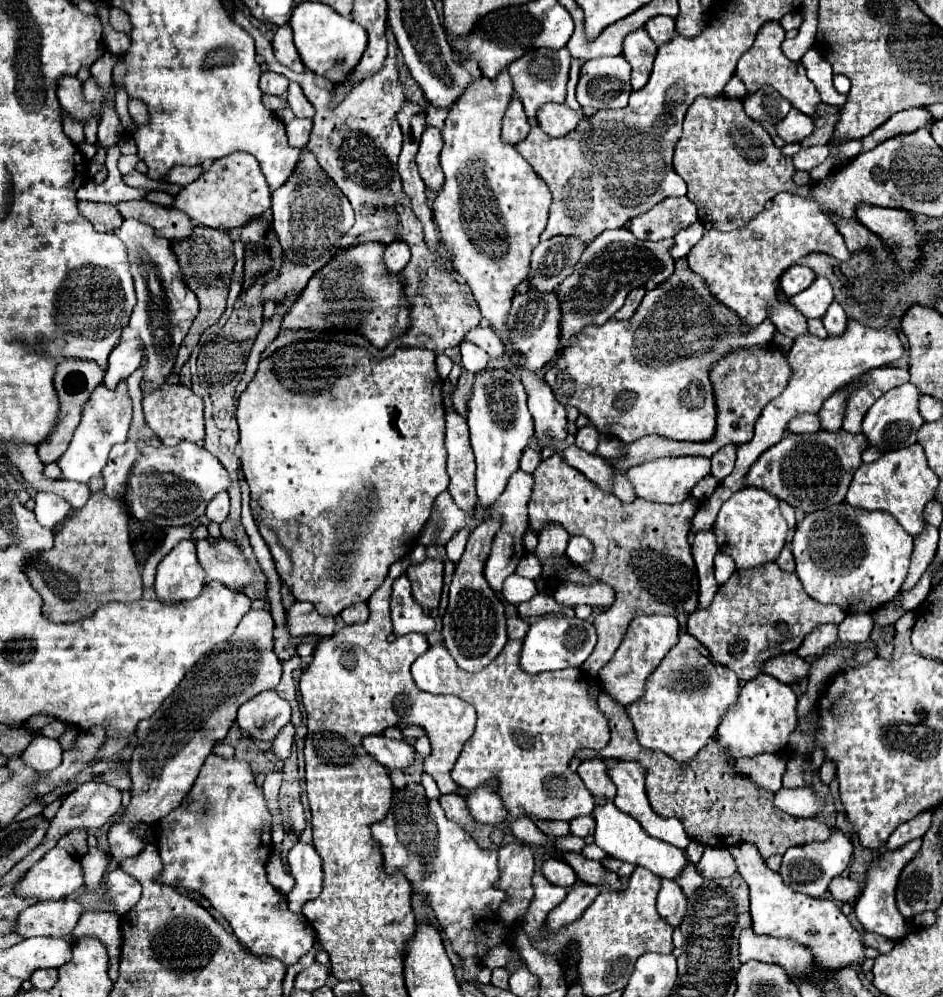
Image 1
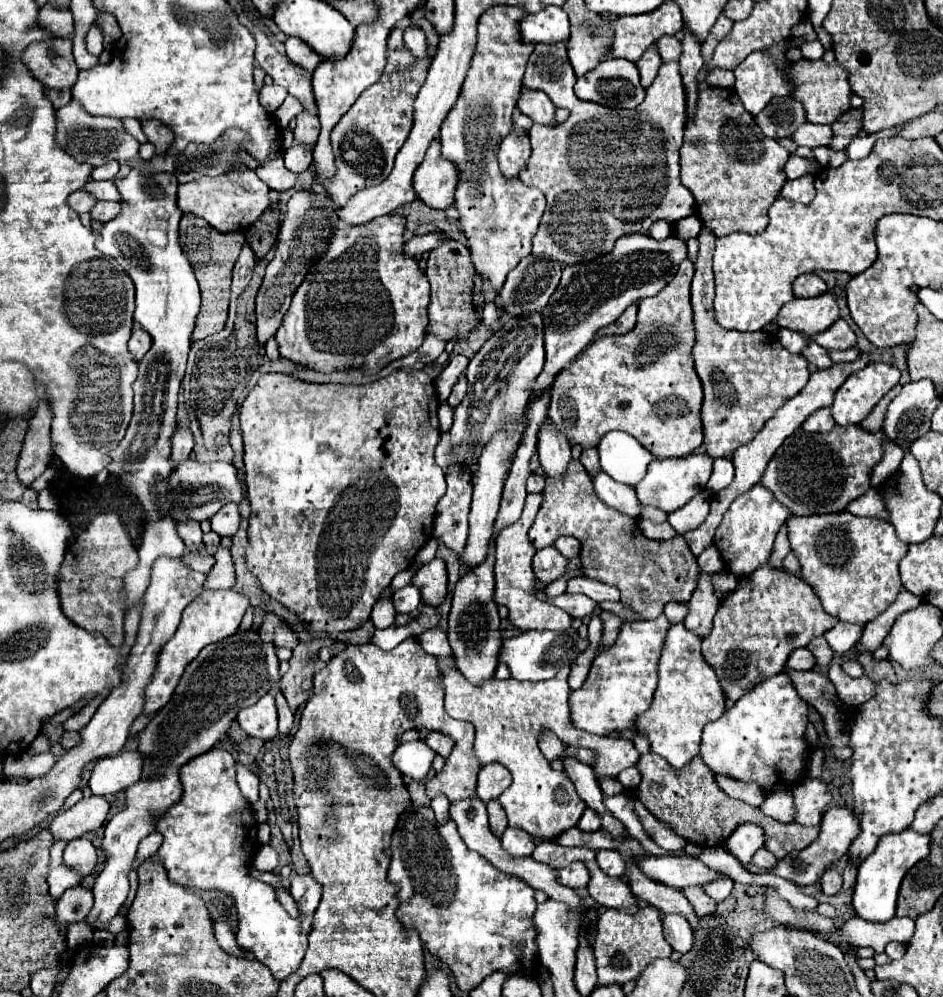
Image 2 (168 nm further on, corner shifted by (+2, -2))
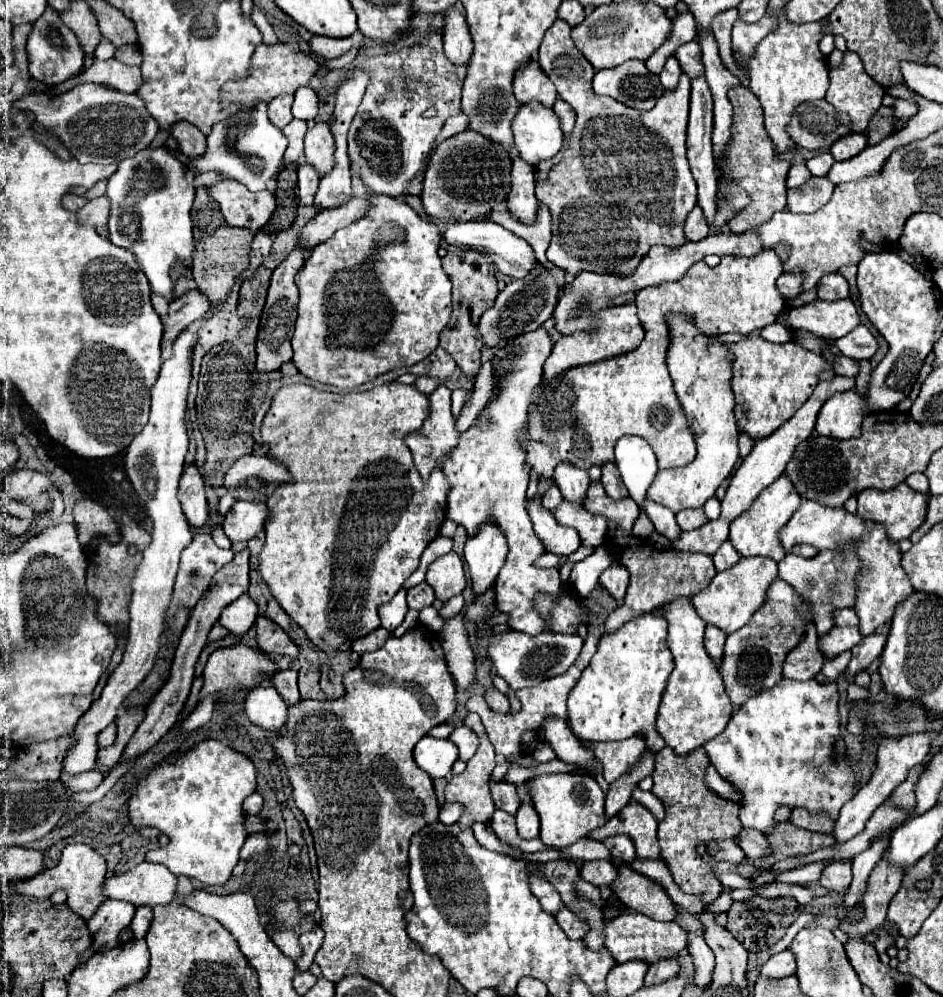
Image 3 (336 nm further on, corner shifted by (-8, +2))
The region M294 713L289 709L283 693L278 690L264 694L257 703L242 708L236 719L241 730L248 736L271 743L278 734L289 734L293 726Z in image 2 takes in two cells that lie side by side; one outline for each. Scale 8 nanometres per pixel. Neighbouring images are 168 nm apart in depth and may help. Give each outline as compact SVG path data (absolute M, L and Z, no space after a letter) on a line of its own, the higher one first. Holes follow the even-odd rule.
M278 690L273 692L276 701L276 707L278 711L278 734L285 736L289 734L291 726L293 726L294 713L289 709L283 693Z
M273 692L264 694L257 703L242 708L236 716L241 730L248 736L271 743L278 735L278 711Z

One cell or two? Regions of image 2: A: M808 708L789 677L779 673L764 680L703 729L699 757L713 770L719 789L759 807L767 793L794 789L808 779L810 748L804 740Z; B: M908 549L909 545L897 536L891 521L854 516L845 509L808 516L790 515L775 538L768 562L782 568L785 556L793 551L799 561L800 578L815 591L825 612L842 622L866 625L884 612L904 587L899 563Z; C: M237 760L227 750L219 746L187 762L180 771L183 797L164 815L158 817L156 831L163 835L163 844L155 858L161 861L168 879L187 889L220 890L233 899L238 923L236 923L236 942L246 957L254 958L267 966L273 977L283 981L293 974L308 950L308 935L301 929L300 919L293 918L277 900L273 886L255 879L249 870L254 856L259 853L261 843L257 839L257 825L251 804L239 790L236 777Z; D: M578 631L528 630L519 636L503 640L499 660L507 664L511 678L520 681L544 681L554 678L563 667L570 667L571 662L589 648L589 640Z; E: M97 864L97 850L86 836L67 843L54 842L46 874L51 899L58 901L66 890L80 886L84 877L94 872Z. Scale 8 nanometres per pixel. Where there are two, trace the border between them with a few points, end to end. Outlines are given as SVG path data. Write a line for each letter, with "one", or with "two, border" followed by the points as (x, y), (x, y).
A: two, border (716, 774), (723, 773), (740, 780), (755, 782), (768, 792)
B: two, border (786, 523), (787, 537), (791, 550)
C: one
D: one
E: two, border (66, 843), (62, 851), (62, 860), (84, 876)

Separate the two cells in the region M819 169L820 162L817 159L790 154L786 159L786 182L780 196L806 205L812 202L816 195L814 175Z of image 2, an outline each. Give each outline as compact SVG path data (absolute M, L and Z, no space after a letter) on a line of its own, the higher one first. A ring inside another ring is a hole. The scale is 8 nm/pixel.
M790 154L786 159L785 175L786 179L793 180L806 174L815 175L820 169L820 162L817 159L804 158L797 154Z
M806 174L806 176L800 176L793 180L786 179L780 192L780 196L784 196L784 198L790 198L795 202L806 205L813 201L815 195L816 189L814 175L812 174Z

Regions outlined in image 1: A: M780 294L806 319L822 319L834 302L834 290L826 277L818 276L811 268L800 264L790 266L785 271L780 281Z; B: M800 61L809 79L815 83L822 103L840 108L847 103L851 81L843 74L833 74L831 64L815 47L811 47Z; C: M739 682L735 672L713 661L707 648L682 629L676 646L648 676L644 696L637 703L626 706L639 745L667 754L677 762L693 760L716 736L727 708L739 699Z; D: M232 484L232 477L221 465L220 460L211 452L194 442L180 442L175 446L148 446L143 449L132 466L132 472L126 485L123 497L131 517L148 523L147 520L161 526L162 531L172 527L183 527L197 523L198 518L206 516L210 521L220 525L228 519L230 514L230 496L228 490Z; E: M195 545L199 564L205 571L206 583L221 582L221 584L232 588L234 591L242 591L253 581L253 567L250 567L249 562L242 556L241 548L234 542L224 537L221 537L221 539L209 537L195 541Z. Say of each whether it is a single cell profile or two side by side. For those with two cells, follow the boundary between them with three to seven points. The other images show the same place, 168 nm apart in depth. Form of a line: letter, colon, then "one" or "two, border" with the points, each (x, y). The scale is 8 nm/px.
A: two, border (818, 276), (803, 291), (799, 291), (787, 298)
B: two, border (833, 74), (831, 76), (832, 85), (840, 93), (847, 95)
C: one
D: two, border (227, 491), (221, 491), (207, 505), (204, 514)
E: one

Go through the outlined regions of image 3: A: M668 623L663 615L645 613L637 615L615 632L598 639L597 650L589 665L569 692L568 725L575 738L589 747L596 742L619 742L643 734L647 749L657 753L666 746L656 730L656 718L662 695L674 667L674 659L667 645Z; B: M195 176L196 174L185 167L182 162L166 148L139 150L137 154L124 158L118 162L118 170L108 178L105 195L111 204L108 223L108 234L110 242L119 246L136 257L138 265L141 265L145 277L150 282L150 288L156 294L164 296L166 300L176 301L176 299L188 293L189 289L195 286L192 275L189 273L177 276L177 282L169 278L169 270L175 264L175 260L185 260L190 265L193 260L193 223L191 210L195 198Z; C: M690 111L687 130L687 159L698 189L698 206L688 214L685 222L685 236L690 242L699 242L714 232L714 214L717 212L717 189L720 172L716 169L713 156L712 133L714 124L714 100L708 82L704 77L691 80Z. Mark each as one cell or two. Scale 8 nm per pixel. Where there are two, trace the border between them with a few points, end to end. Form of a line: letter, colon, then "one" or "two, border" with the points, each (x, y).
A: one
B: one
C: two, border (698, 204), (705, 220), (712, 228)

